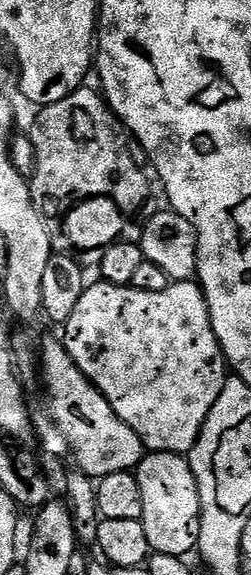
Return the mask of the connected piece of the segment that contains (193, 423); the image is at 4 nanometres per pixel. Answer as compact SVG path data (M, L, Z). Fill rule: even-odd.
M96 281L93 287L92 284L85 286L82 297L78 297L78 305L74 305L74 313L70 313L68 320L62 324L62 331L64 331L64 335L62 334L63 345L70 353L70 357L74 357L78 369L82 369L82 373L86 373L86 377L100 390L102 397L106 397L106 401L110 401L114 413L118 413L118 417L122 417L122 421L126 421L126 425L130 425L130 429L134 429L134 433L138 433L138 437L144 442L145 448L149 452L169 451L175 455L184 455L191 451L193 445L198 441L200 430L214 401L218 401L218 393L222 393L226 378L224 350L220 348L220 342L212 328L210 309L199 282L172 281L169 282L166 289L162 289L162 293L142 293L131 285L119 287L113 283Z

